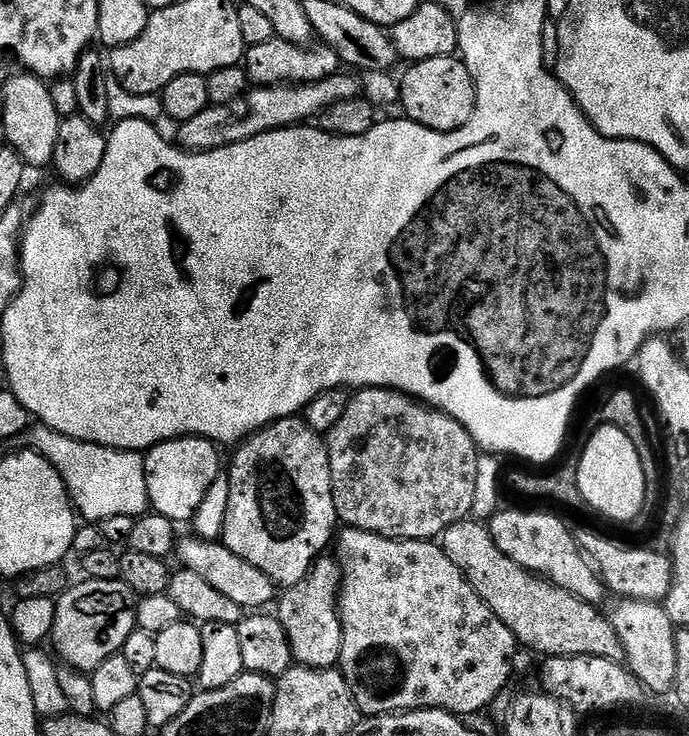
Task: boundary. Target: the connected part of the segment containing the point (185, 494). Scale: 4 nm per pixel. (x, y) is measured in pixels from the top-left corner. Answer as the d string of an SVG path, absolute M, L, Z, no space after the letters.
M179 436L177 440L167 440L147 449L143 458L151 511L174 522L191 521L198 506L202 506L202 498L210 494L210 486L214 486L221 479L220 452L217 445L200 436Z

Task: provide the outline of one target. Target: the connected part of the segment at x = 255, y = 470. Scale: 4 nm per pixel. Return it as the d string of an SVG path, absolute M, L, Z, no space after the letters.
M299 415L287 416L285 420L276 420L267 428L253 432L233 452L236 453L232 456L232 465L226 468L230 506L226 510L222 542L238 554L238 558L250 562L250 566L258 566L273 584L281 589L292 588L306 578L312 563L325 555L327 548L324 547L333 543L338 528L325 437L315 432Z

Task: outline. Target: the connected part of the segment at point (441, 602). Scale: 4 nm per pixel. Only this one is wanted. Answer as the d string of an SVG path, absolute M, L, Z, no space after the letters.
M345 527L343 531L334 540L334 559L340 566L341 574L339 610L342 622L342 654L338 667L346 678L354 702L359 706L361 713L365 717L379 718L401 712L419 712L421 708L441 708L454 716L469 718L468 716L482 711L483 708L491 709L497 698L505 695L504 687L512 676L512 663L516 660L518 641L510 626L506 626L506 622L502 622L502 618L498 618L498 614L494 614L494 610L490 610L490 606L482 602L474 586L470 586L470 582L464 577L464 572L458 570L458 566L454 566L450 558L446 558L439 543L430 540L391 540L373 532L350 527Z

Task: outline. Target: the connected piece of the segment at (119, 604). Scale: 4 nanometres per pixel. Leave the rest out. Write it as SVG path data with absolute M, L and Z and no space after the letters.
M85 579L84 584L69 587L56 600L54 630L50 644L56 647L55 655L65 665L79 672L91 674L106 658L117 655L123 649L126 638L134 631L134 593L124 581L98 582Z

